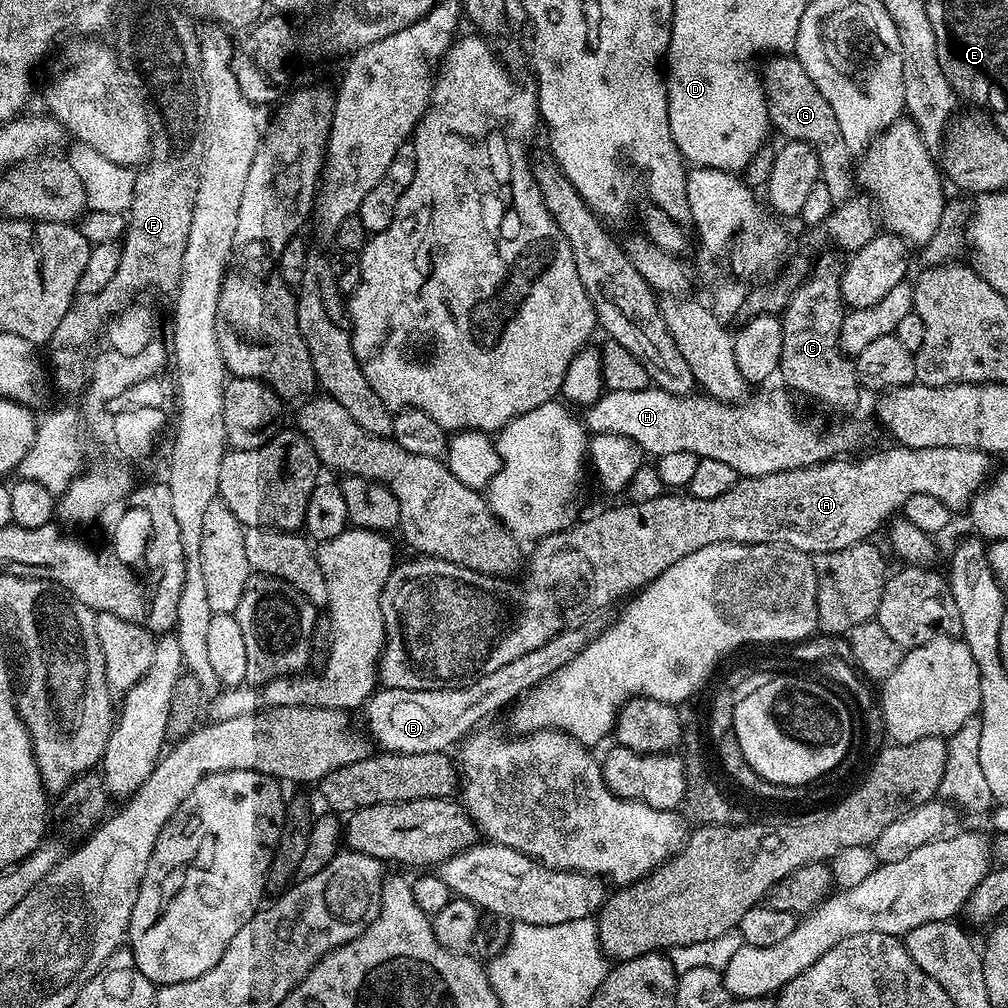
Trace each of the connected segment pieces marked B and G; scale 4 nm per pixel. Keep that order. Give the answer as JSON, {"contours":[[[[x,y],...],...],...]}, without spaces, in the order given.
{"contours":[[[[590,624],[568,628],[566,631],[558,633],[550,642],[538,647],[537,650],[522,654],[521,658],[506,663],[501,669],[484,675],[472,684],[450,688],[431,688],[430,691],[402,690],[400,687],[377,689],[364,706],[366,722],[373,736],[371,739],[374,742],[376,740],[381,749],[389,752],[430,753],[447,751],[448,747],[452,745],[455,747],[460,741],[463,741],[464,737],[469,735],[478,725],[481,725],[478,723],[490,714],[494,714],[504,707],[507,709],[522,695],[532,691],[533,688],[542,683],[550,674],[554,674],[562,666],[566,666],[571,659],[576,658],[585,649],[592,639],[595,639],[596,633],[597,629]]],[[[772,54],[762,64],[764,97],[768,107],[768,122],[773,129],[781,132],[781,137],[806,142],[818,154],[820,182],[830,190],[833,205],[841,204],[853,195],[854,189],[854,153],[846,146],[842,130],[838,130],[838,118],[830,110],[830,102],[822,98],[818,86],[810,82],[810,74],[802,62],[792,54]]]]}

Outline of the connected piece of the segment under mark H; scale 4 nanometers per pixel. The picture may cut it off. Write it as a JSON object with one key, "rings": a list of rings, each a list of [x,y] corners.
{"rings":[[[649,386],[646,390],[605,391],[599,400],[583,409],[582,421],[589,433],[625,435],[645,453],[653,452],[653,457],[656,458],[675,454],[678,450],[690,450],[690,454],[701,458],[718,458],[718,462],[726,462],[726,466],[735,470],[740,478],[778,474],[795,468],[813,468],[815,464],[843,457],[855,446],[856,432],[852,428],[844,428],[841,432],[832,432],[827,436],[826,433],[811,428],[806,421],[799,420],[796,408],[792,405],[793,397],[787,391],[784,392],[764,392],[761,396],[753,395],[743,402],[726,404],[707,394],[675,396],[655,386]]]}

